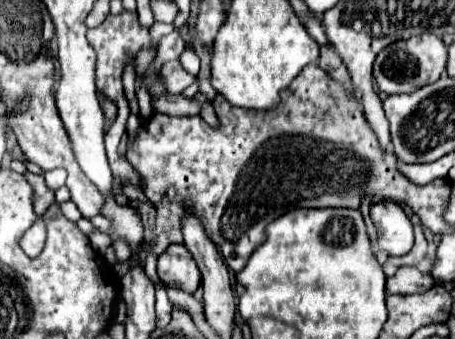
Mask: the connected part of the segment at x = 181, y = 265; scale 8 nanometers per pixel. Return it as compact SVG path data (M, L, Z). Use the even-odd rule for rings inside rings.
M170 245L158 257L158 277L172 289L194 293L200 285L200 271L184 245Z

